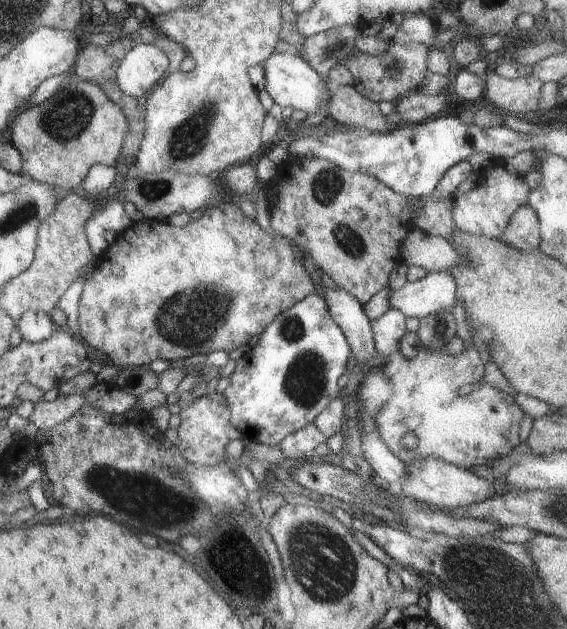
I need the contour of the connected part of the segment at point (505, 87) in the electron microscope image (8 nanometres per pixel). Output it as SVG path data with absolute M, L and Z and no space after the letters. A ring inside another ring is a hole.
M487 70L482 74L483 95L495 110L513 115L528 114L538 109L538 99L542 82L530 76L503 79Z

